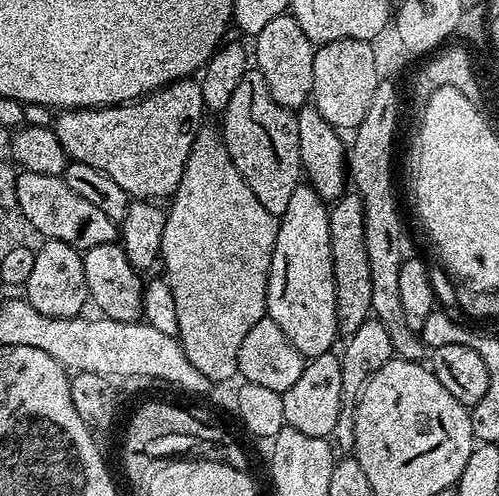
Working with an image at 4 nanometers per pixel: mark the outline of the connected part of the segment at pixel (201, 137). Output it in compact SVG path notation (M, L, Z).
M210 124L204 125L193 140L188 159L185 160L184 172L181 176L179 187L175 189L174 194L169 199L165 232L161 236L161 266L163 262L164 268L167 269L165 277L167 283L173 288L173 301L177 304L178 342L183 346L184 354L188 357L189 364L193 364L193 367L209 378L212 383L218 384L218 382L225 381L226 378L232 377L234 379L236 377L239 369L237 352L241 348L241 340L245 340L245 335L249 333L249 328L253 328L253 324L257 324L257 320L261 320L266 315L267 277L269 276L271 257L273 256L278 231L278 217L271 214L269 208L262 206L261 200L257 200L257 196L253 196L253 192L249 192L249 184L245 184L241 172L237 172L237 168L227 151L227 146L223 143L220 131L216 127L214 130Z

